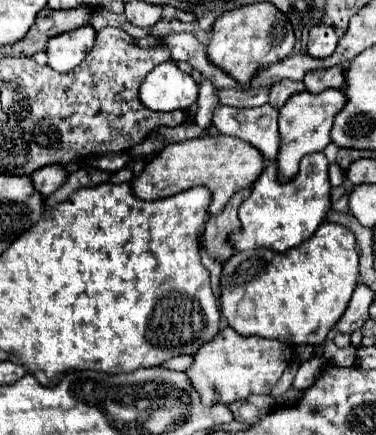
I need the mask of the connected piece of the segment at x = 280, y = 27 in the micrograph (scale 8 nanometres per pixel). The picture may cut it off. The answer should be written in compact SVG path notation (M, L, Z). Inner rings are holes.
M268 2L246 4L224 12L212 26L212 40L208 44L208 58L228 72L238 82L248 82L260 66L284 60L294 50L294 30L286 16Z

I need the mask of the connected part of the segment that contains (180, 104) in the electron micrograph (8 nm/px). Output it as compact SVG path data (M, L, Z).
M174 62L158 64L140 86L140 100L156 112L186 110L196 102L198 82L182 72Z

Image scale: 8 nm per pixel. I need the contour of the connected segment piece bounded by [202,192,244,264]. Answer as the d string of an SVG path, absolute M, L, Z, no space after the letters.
M236 192L230 202L226 204L226 208L222 210L222 214L218 216L210 216L208 224L206 224L206 232L204 232L204 250L218 260L220 264L224 264L224 260L228 260L228 256L232 256L232 252L236 252L236 248L232 246L230 238L240 232L240 220L238 220L238 208L244 200L244 192Z

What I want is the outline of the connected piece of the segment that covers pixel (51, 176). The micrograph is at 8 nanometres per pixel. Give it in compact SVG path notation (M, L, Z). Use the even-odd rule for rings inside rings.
M52 164L52 166L46 166L46 168L40 168L36 170L30 178L32 178L32 184L34 188L42 194L42 196L50 196L52 192L56 192L56 188L60 188L60 184L64 184L68 172L64 166L60 164Z

